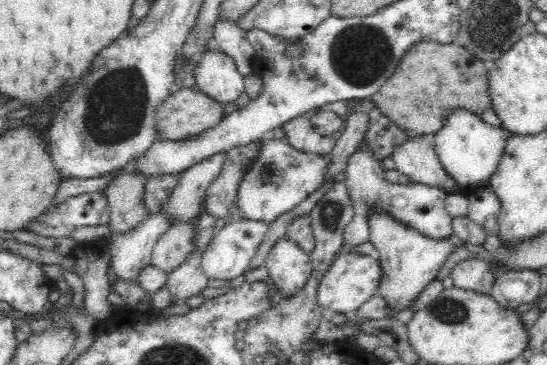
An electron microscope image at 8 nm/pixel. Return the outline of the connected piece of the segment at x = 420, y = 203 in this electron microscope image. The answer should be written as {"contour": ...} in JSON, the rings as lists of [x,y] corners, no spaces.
{"contour":[[[366,138],[360,140],[354,153],[349,157],[345,167],[345,182],[354,205],[364,206],[367,211],[378,204],[380,208],[388,210],[392,216],[412,226],[432,238],[450,237],[453,233],[451,215],[446,213],[444,200],[447,193],[438,186],[410,182],[407,185],[392,184],[385,180],[385,173],[381,169],[374,152],[364,144]]]}

